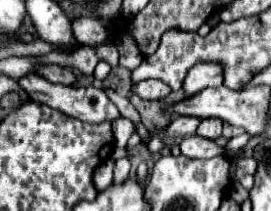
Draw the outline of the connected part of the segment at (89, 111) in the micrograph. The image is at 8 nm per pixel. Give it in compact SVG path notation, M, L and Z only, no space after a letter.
M29 74L29 76L23 76L19 80L19 86L29 94L31 100L35 102L41 102L41 104L47 104L55 110L61 110L73 118L79 118L81 122L89 122L89 124L97 124L97 122L113 122L117 120L121 114L117 110L117 106L107 98L107 94L99 88L83 88L83 86L61 86L61 84L53 84L49 80L45 80L43 76L39 74Z

